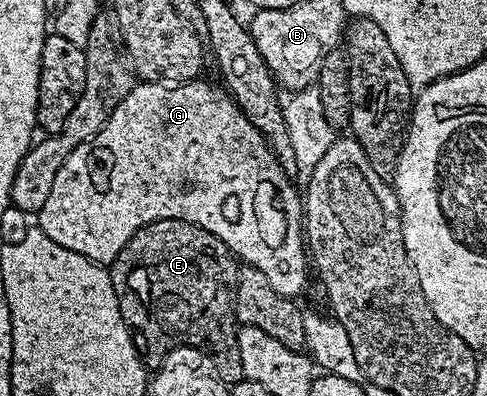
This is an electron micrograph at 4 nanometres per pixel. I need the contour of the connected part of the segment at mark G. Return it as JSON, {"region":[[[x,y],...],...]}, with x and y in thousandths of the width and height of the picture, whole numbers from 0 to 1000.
{"region":[[[405,202],[368,212],[339,212],[335,207],[279,212],[267,235],[238,265],[234,283],[218,303],[209,333],[201,333],[177,364],[152,374],[152,384],[144,384],[136,414],[127,414],[127,424],[119,424],[119,447],[111,452],[103,497],[94,503],[94,515],[86,515],[82,528],[78,576],[86,586],[94,586],[94,596],[103,596],[103,606],[111,606],[111,616],[127,616],[127,626],[160,636],[189,662],[226,667],[292,573],[308,568],[310,561],[329,561],[337,551],[363,551],[376,561],[407,566],[415,576],[423,576],[423,586],[448,596],[448,606],[462,611],[470,634],[495,664],[522,672],[534,687],[544,689],[546,702],[554,707],[554,722],[567,737],[583,753],[606,755],[608,742],[620,740],[624,720],[632,712],[632,662],[637,672],[637,652],[628,639],[628,571],[620,558],[624,525],[618,482],[614,490],[600,472],[602,452],[575,422],[575,409],[559,386],[550,356],[538,343],[538,333],[530,333],[530,323],[522,323],[522,313],[513,313],[509,295],[489,275],[485,260],[450,215],[446,215],[448,220],[433,217],[431,210],[419,205]]]}

